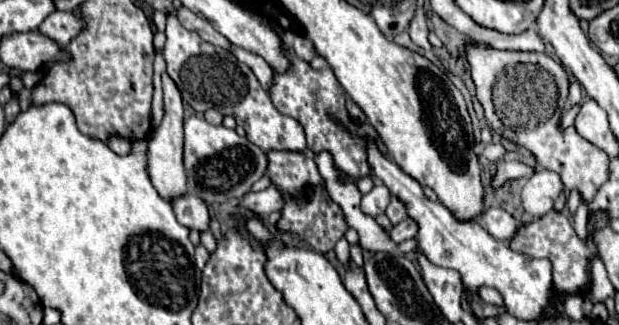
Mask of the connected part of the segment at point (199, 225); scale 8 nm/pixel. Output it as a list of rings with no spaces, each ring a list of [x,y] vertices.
[[[185,195],[185,197],[173,199],[171,205],[179,223],[199,233],[209,231],[209,211],[203,199],[199,199],[197,195]]]

